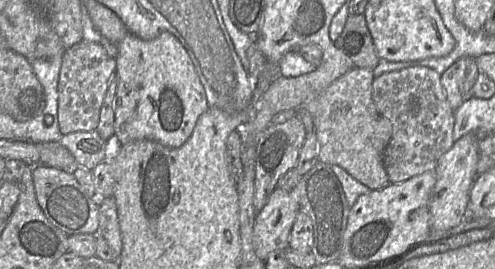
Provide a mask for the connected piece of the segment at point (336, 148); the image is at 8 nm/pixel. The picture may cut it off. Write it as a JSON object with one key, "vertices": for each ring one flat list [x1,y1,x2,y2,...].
{"vertices":[[353,67,301,107,314,119,319,162,338,165,371,190,380,190,390,184,383,153,391,138,391,124,374,104,373,80,372,69]]}

